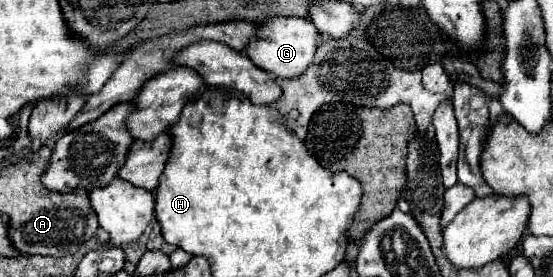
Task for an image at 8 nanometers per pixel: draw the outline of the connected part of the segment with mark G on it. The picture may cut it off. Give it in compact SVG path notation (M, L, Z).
M271 18L271 22L263 22L263 26L257 26L257 36L247 44L245 54L251 58L251 62L259 68L263 68L269 74L275 74L279 78L293 78L307 70L311 64L311 58L317 50L317 28L311 20L303 18Z

